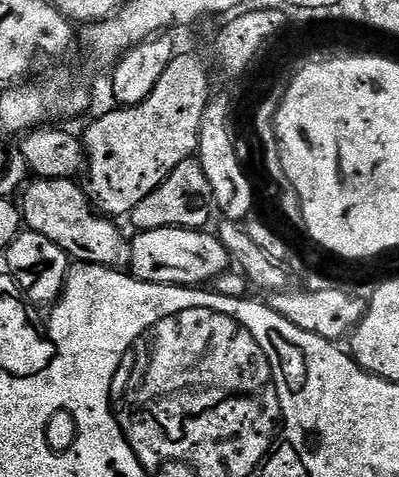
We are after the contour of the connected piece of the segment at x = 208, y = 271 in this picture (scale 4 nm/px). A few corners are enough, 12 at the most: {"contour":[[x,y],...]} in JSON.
{"contour":[[154,228],[130,242],[133,278],[203,287],[229,269],[207,229]]}

